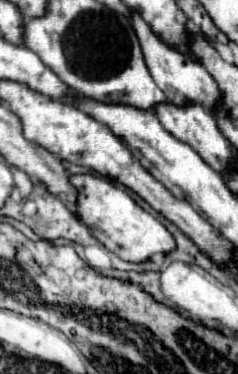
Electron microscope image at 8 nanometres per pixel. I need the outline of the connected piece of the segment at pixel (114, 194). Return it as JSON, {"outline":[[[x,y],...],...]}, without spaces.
{"outline":[[[82,173],[82,175],[70,175],[70,183],[78,191],[76,209],[80,221],[108,251],[112,251],[120,259],[142,263],[150,259],[154,253],[164,255],[176,247],[168,229],[156,217],[152,217],[142,207],[138,207],[134,199],[126,195],[126,191],[116,187],[110,179],[92,173]]]}

